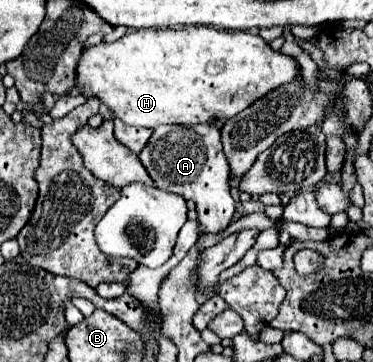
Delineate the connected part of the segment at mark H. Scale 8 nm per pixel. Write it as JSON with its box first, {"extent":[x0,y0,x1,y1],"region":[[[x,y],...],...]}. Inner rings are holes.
{"extent":[77,27,299,127],"region":[[[183,27],[183,29],[139,29],[127,33],[113,43],[97,43],[83,49],[77,63],[77,89],[85,97],[97,97],[109,111],[125,125],[149,127],[157,125],[197,125],[213,123],[225,125],[241,109],[257,97],[277,89],[277,85],[293,81],[299,75],[299,67],[293,57],[273,51],[255,33],[233,33],[209,27]]]}

